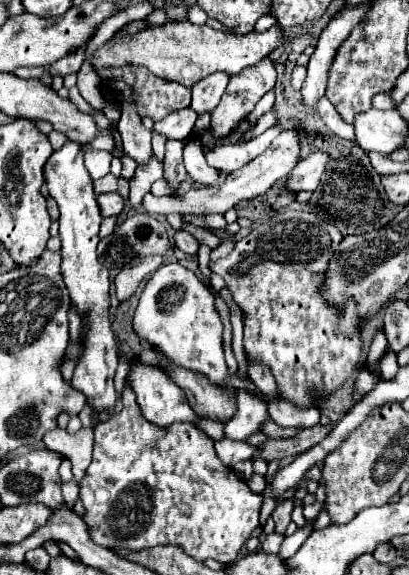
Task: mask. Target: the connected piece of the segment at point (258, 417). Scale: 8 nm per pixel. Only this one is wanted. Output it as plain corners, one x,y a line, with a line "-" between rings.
236,393
238,413
224,425
224,437
244,441
248,435
258,431
258,425
268,419
268,405
258,405
254,397
246,397
246,393

